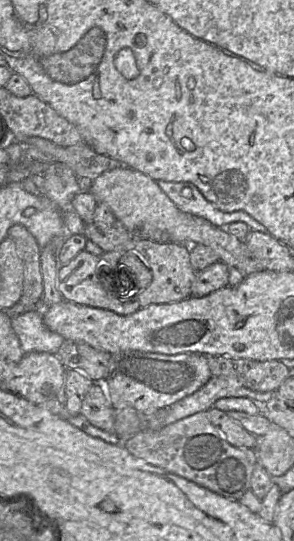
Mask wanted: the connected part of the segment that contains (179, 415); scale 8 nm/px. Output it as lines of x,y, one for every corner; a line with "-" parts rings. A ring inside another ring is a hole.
211,376
200,389
163,409
165,411
161,415
161,426
167,426
198,412
208,411
223,397
247,397
261,405
273,396
275,392
248,389
234,378

